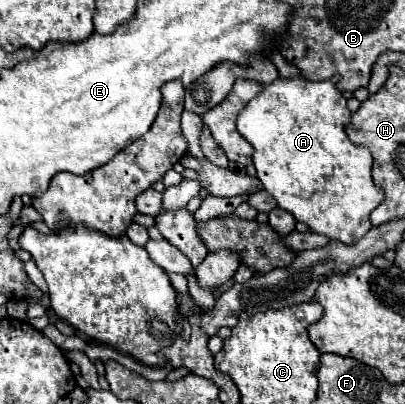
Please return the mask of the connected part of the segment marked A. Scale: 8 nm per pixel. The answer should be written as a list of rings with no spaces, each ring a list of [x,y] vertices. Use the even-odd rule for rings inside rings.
[[[276,79],[262,89],[238,115],[238,131],[254,147],[256,177],[262,187],[276,199],[278,207],[292,213],[296,221],[310,227],[318,235],[354,245],[370,229],[370,213],[384,199],[384,193],[372,181],[372,155],[368,149],[354,145],[344,127],[350,121],[344,95],[330,81]]]

